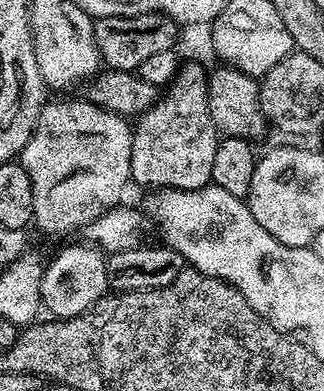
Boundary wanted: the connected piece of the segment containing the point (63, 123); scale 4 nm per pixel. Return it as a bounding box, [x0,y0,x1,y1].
[20,101,134,235]

